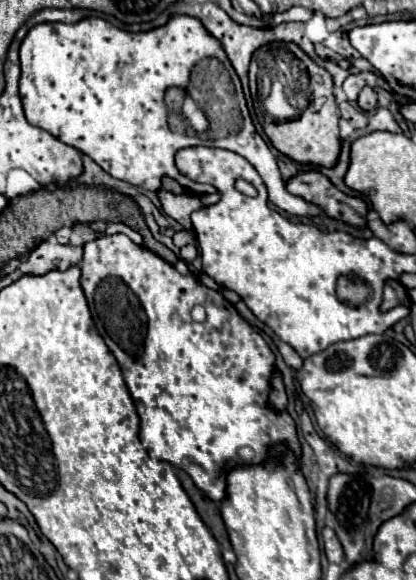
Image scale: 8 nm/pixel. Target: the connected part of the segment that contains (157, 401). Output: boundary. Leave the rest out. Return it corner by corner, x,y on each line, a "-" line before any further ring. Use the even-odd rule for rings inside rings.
103,235
103,237
97,237
89,243
83,245
83,261
81,261
81,287
83,287
83,293
87,297
87,303
89,303
89,311
91,311
91,317
93,317
93,323
99,331
99,335
103,337
105,345
111,349
111,353
115,355
117,363
121,363
121,371
123,371
123,379
127,383
127,389
137,405
137,411
139,411
139,417
141,417
141,443
143,447
149,451
149,455
153,455
153,459
161,459
161,461
167,461
183,471
189,473
189,477
193,479
193,483
211,499
211,501
223,501
227,497
225,489
227,489
227,477
225,473
235,465
235,461
239,459
237,457
237,449
247,445
251,447
257,455
255,455
255,465
261,465
269,459
269,449
273,445
285,445
293,457
297,459
297,463
301,463
301,443
297,439
297,429
295,429
295,421
291,419
291,415
287,411
277,411
269,405
269,377
275,369
275,355
273,351
269,349
269,345
265,343
265,339
237,313
237,309
223,297
219,295
217,291
201,285
195,277
191,275
181,275
173,265
169,265
165,259
157,257
155,253
151,253
149,249
145,247
139,247
135,245
127,235
-
195,305
203,305
205,307
205,313
207,313
207,319
203,323
197,323
191,319
191,307

